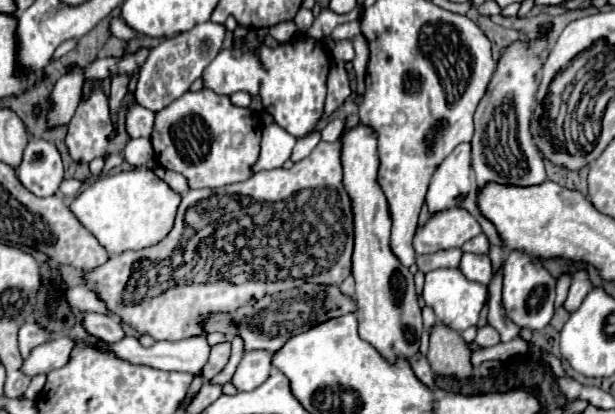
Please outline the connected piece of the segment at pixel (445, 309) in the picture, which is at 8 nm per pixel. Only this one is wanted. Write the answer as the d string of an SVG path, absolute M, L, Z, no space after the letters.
M434 269L428 271L424 277L424 291L422 291L424 303L434 309L438 321L454 331L464 331L470 325L478 323L480 309L486 301L486 287L480 283L472 283L460 275L458 269Z

